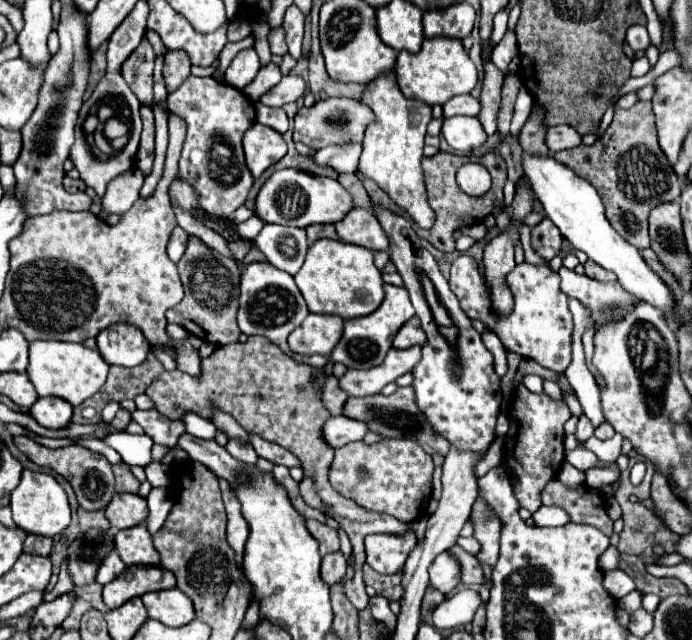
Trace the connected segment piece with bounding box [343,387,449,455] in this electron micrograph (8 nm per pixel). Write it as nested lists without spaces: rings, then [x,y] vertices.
[[[399,387],[393,395],[377,393],[369,397],[349,397],[349,401],[345,401],[343,415],[357,421],[367,421],[367,431],[377,433],[383,439],[411,439],[419,443],[423,451],[427,451],[429,455],[433,453],[447,455],[449,451],[447,439],[439,437],[439,433],[435,433],[435,429],[431,429],[431,425],[423,421],[423,413],[419,413],[415,405],[415,391],[411,387]]]

